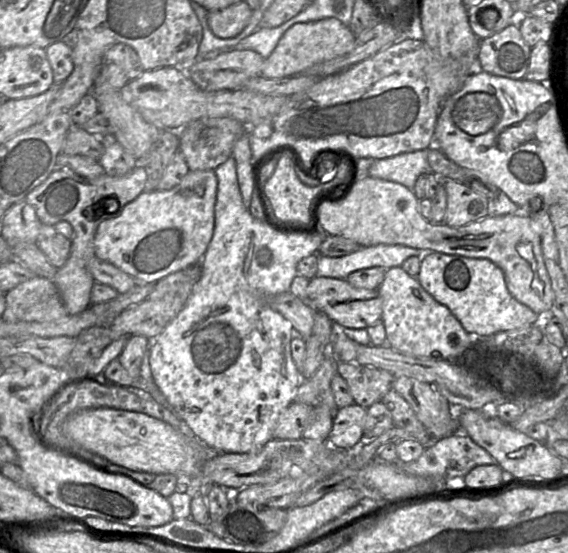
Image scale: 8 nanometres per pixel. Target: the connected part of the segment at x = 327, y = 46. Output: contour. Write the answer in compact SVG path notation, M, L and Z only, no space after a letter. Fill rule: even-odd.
M335 18L298 23L284 33L272 54L265 59L261 76L280 79L299 75L315 64L348 54L354 45L355 34Z

